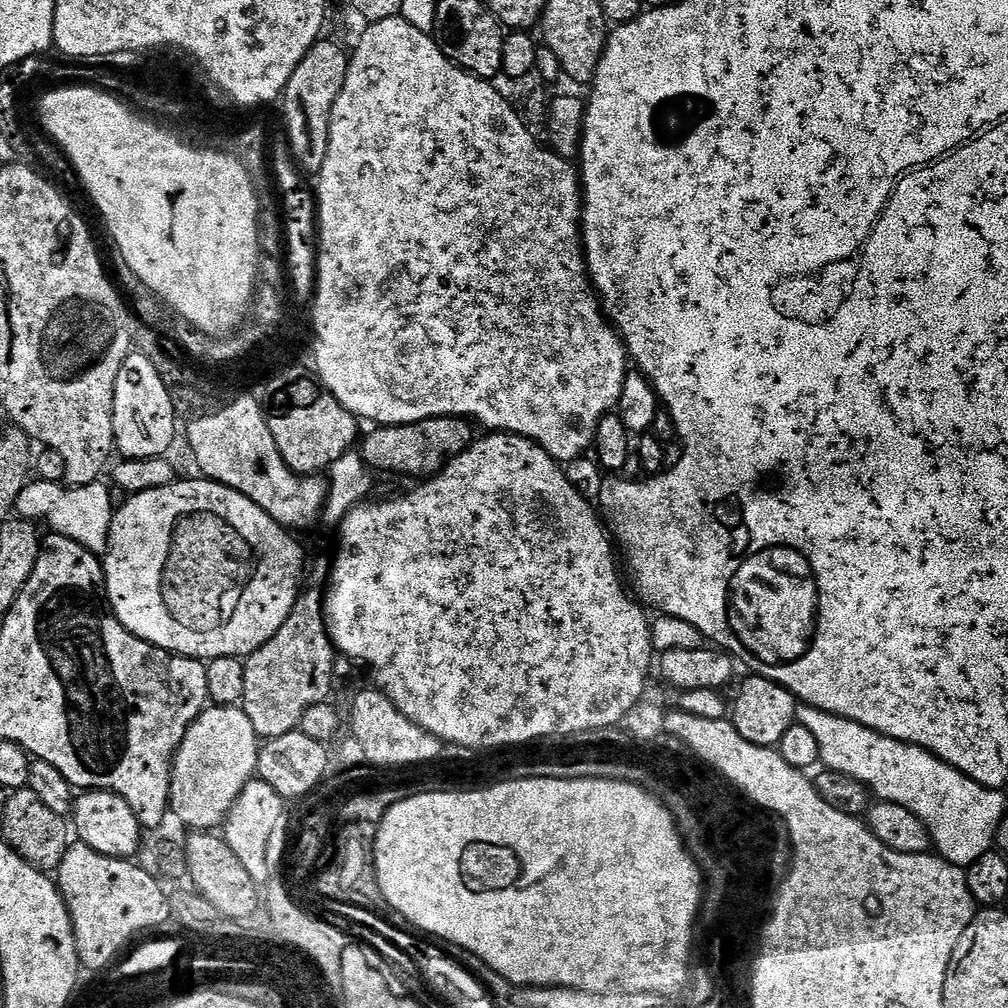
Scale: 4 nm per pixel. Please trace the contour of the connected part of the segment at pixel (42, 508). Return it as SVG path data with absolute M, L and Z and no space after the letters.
M36 480L29 483L19 495L15 509L24 519L42 522L46 519L57 535L70 538L96 555L107 553L111 534L114 503L103 483L77 485L66 489L61 483Z

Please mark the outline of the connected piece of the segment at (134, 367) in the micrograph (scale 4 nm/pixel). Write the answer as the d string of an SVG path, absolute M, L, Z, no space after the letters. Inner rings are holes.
M129 353L127 359L121 361L118 367L120 370L114 376L115 404L112 421L116 438L115 447L119 455L129 460L165 457L176 438L176 428L180 426L169 389L145 353Z

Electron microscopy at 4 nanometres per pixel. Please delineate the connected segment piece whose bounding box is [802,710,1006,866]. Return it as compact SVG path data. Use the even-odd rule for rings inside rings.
M808 710L808 713L803 713L802 724L813 732L814 736L818 738L820 746L820 759L825 769L833 772L841 772L844 775L853 776L858 779L864 785L867 785L869 789L877 797L880 797L883 801L890 803L898 803L905 807L907 810L913 811L924 822L930 833L932 833L932 839L934 841L935 849L939 852L939 855L943 859L947 860L949 864L955 864L957 866L972 866L975 865L977 860L982 859L990 849L993 847L994 841L997 839L999 829L1005 821L1004 814L1006 812L1006 795L1001 789L988 788L985 784L980 784L977 780L972 780L971 777L965 772L960 772L959 769L953 764L948 764L945 760L940 760L939 757L933 752L928 752L925 748L919 748L916 744L907 744L901 740L895 740L890 736L884 736L881 732L876 732L874 729L867 728L866 726L854 722L853 720L846 720L842 716L832 716L829 712L822 712L819 710Z

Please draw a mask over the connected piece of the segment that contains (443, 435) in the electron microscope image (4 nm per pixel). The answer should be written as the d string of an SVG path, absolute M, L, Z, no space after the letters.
M435 416L429 420L423 420L417 424L394 424L380 426L363 437L358 452L364 455L364 460L372 468L380 472L397 472L400 476L420 476L416 478L431 478L436 476L445 466L450 463L453 456L466 452L474 442L472 436L473 425L462 416Z

